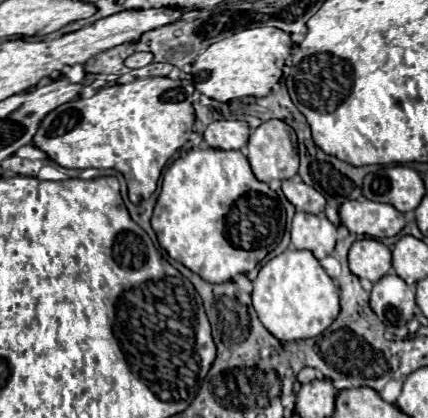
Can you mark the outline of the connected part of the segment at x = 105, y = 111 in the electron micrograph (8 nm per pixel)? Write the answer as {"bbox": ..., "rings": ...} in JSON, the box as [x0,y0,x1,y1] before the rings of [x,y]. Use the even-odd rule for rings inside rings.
{"bbox":[33,78,195,204],"rings":[[[137,78],[129,84],[107,86],[101,88],[91,98],[71,100],[49,112],[41,122],[33,138],[33,144],[63,168],[119,170],[127,180],[129,200],[133,204],[139,204],[141,200],[147,200],[155,192],[163,166],[189,140],[195,122],[191,94],[193,94],[193,84],[189,80],[171,80],[171,78]]]}

